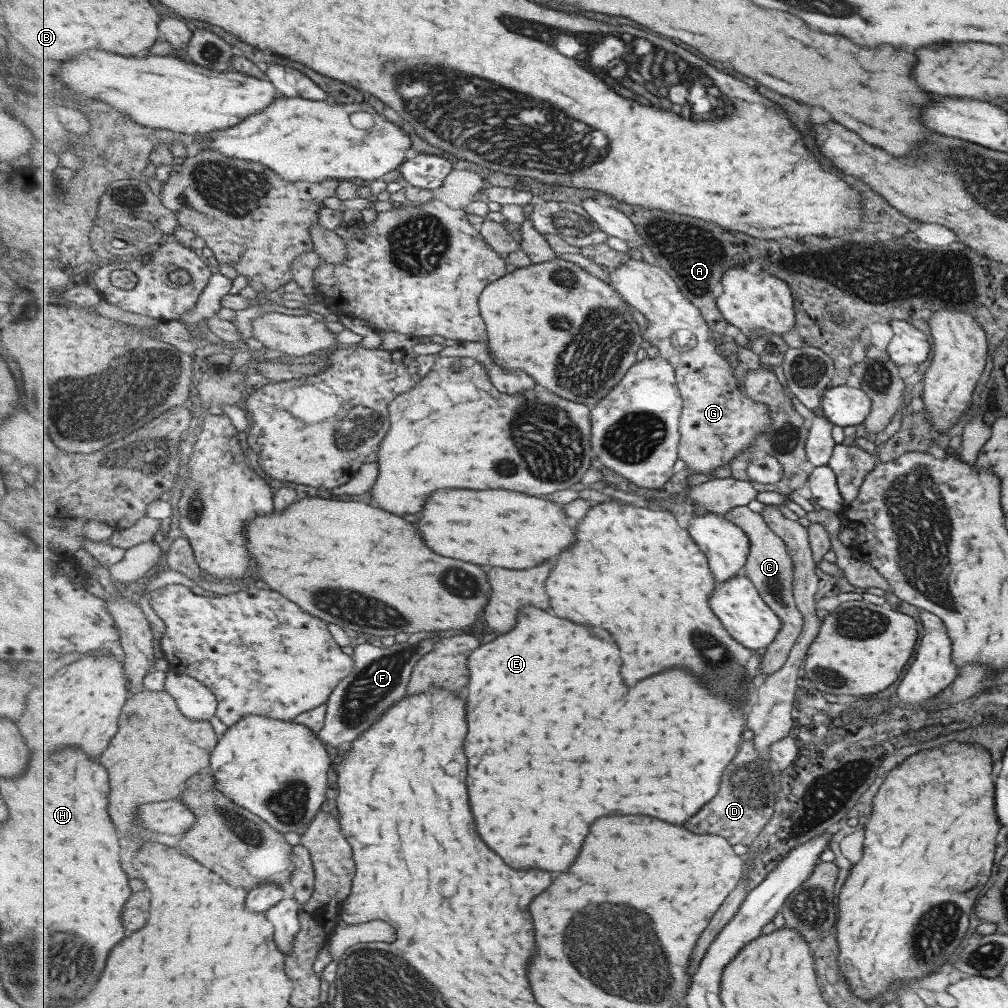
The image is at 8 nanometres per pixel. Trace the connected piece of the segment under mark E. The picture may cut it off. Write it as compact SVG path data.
M531 606L521 610L517 628L513 632L503 634L491 644L481 646L469 658L469 672L473 672L469 682L469 696L467 696L469 740L465 744L465 752L469 752L469 796L473 804L473 814L477 816L477 830L481 832L481 838L503 860L509 860L513 868L517 870L541 868L547 872L567 872L575 864L577 856L581 854L581 848L587 836L591 834L591 826L597 818L615 816L615 814L647 814L667 820L671 824L683 824L719 794L723 770L736 758L743 743L741 734L748 722L747 706L741 708L737 702L729 698L715 696L711 690L699 684L699 680L693 674L685 670L669 670L629 688L621 682L619 676L621 666L623 660L619 658L619 646L615 644L611 634L603 632L601 628L589 628L589 626L575 624L571 620L551 616L549 612Z

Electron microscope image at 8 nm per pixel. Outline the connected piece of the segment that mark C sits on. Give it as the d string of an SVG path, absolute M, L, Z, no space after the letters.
M747 506L735 507L727 515L727 520L733 524L740 525L748 533L752 541L752 550L748 558L748 564L743 573L755 584L763 600L775 611L775 614L782 620L783 628L777 634L775 642L766 649L764 660L761 663L760 671L771 675L779 671L787 662L787 657L791 654L791 649L795 646L795 641L801 634L803 619L801 611L797 608L795 590L795 563L793 557L787 549L785 541L779 537L769 526L764 516L757 512L751 512Z

